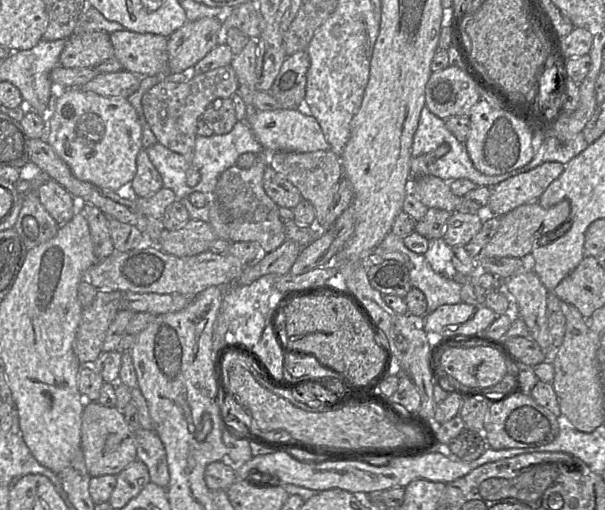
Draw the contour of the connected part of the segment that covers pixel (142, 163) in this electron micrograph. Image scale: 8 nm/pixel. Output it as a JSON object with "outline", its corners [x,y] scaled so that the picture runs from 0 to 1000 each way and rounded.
{"outline":[[[235,290],[226,306],[225,343],[212,365],[212,378],[223,388],[245,386],[268,367],[268,345]]]}

